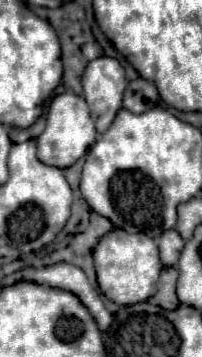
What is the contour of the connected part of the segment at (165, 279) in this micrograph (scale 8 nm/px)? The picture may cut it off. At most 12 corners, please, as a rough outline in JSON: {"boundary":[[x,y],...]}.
{"boundary":[[164,267],[158,293],[148,301],[162,309],[176,309],[178,269]]}

